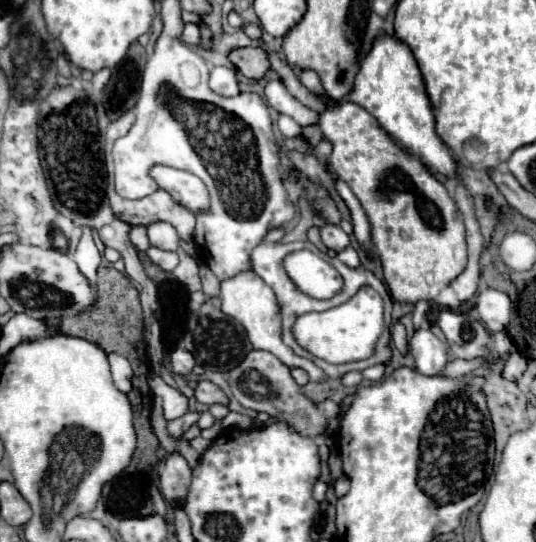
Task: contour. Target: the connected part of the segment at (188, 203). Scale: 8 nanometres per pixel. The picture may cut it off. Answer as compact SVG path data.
M155 166L151 170L151 176L157 180L159 188L167 190L173 196L177 204L185 206L191 212L207 210L209 194L205 184L195 174L175 170L169 166Z

